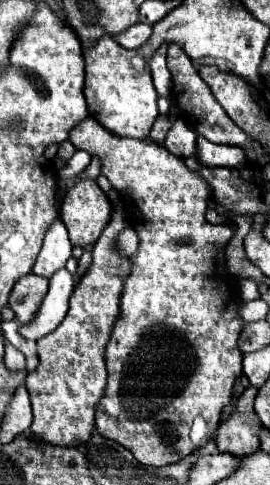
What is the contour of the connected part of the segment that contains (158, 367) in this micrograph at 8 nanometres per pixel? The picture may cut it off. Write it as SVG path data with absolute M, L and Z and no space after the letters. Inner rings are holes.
M85 119L81 125L77 125L71 135L69 135L69 141L77 147L77 149L83 149L87 153L91 153L93 157L97 157L101 161L101 173L111 181L113 189L119 193L121 197L121 203L125 203L125 211L127 211L127 219L133 219L133 227L139 235L139 241L141 241L141 247L137 251L137 255L133 255L133 271L129 275L129 279L125 281L125 291L123 291L123 297L121 297L121 313L119 313L119 319L113 327L113 333L111 333L111 339L107 343L107 351L105 351L105 361L107 361L107 373L109 373L109 379L107 379L107 389L105 389L105 395L101 397L99 405L97 405L97 415L95 415L95 421L97 421L97 431L99 435L103 435L105 439L111 439L111 441L117 441L121 443L125 449L129 449L133 453L133 457L141 463L141 465L151 465L151 467L163 467L163 465L171 465L171 463L177 463L181 461L183 457L195 453L201 445L205 445L209 439L215 437L215 431L219 427L219 421L221 421L221 409L231 401L231 391L233 391L233 383L235 383L235 377L241 373L241 361L243 361L243 355L241 351L237 349L237 339L239 339L239 333L241 333L241 327L243 327L243 321L239 319L237 311L241 307L241 295L239 295L239 289L235 289L233 285L233 277L229 275L227 271L227 265L225 265L225 247L229 243L229 239L233 237L233 231L231 227L227 225L211 225L207 219L205 219L205 213L207 213L207 205L211 201L211 189L205 185L205 179L201 179L199 175L195 175L191 169L187 169L187 165L183 163L181 157L169 153L161 143L155 143L155 141L139 141L139 139L133 139L133 137L117 137L117 135L111 135L105 127L101 127L95 119ZM181 237L189 237L191 241L181 245L177 243L177 239Z

